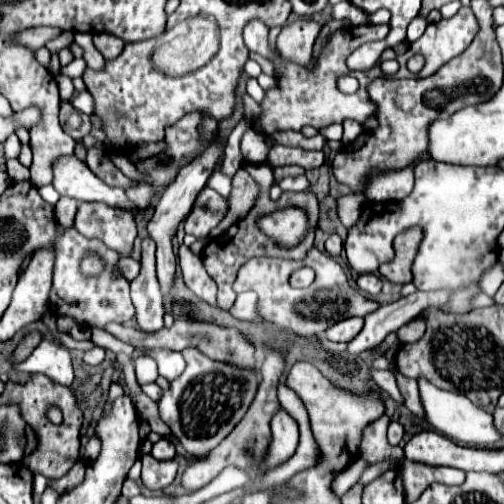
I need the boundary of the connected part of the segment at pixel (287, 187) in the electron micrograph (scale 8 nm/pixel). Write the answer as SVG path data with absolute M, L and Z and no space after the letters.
M305 175L283 178L279 184L283 192L301 192L310 187L310 182Z

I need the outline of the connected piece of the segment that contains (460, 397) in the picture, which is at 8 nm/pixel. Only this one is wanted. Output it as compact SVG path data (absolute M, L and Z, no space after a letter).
M424 376L418 378L418 390L420 390L420 402L424 408L424 418L444 436L470 444L470 446L488 446L502 438L502 434L492 426L492 414L484 412L482 408L476 408L464 394L454 394L442 388L436 388L432 382L424 380Z

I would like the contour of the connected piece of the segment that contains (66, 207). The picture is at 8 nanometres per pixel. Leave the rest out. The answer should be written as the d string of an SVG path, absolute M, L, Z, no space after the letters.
M67 196L60 197L58 204L54 206L54 210L56 210L56 218L58 218L58 224L60 224L60 232L62 232L64 228L72 226L76 210L82 202L85 201L76 200L75 198Z

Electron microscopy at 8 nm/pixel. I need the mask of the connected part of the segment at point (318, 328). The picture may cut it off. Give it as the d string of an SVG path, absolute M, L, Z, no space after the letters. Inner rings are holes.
M312 248L308 258L304 262L296 260L282 260L282 258L252 258L248 260L236 278L234 292L254 290L258 294L256 310L268 324L276 324L276 328L290 330L298 336L318 336L324 330L328 330L332 324L352 318L352 316L366 316L378 308L374 300L364 298L356 288L350 288L348 278L342 270L342 266L328 254ZM300 266L310 266L316 272L316 280L310 284L310 288L296 290L290 286L290 274L298 270ZM302 298L304 298L304 312L302 312Z

